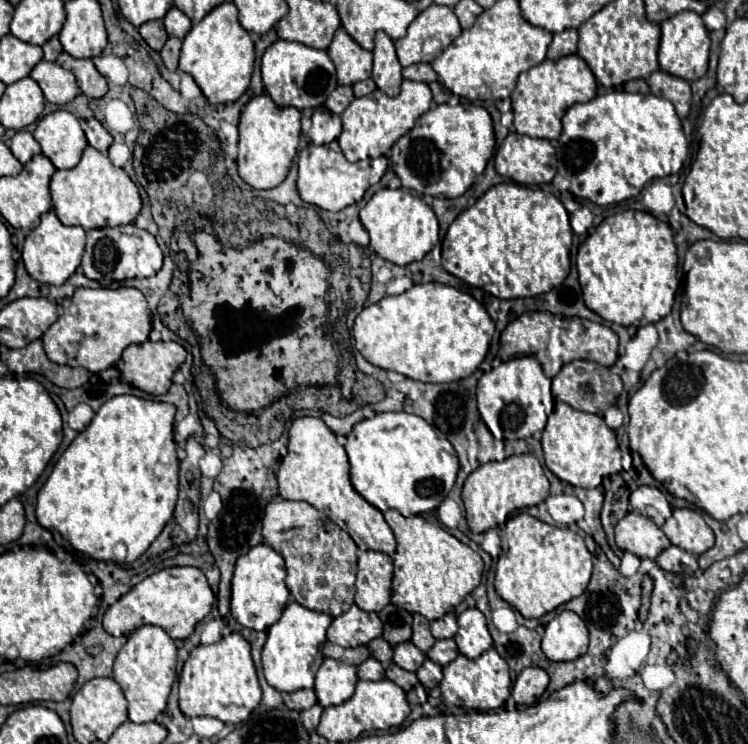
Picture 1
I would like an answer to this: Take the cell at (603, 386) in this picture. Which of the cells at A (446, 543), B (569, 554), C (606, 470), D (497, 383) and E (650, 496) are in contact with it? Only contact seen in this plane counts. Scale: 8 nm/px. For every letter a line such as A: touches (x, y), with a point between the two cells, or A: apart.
A: apart
B: apart
C: touches (579, 410)
D: touches (552, 390)
E: apart

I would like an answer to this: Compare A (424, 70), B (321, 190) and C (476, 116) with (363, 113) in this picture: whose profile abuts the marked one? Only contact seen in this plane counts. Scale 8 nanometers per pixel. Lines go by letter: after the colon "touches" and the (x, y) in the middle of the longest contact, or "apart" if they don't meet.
A: touches (417, 80)
B: touches (357, 160)
C: touches (410, 129)

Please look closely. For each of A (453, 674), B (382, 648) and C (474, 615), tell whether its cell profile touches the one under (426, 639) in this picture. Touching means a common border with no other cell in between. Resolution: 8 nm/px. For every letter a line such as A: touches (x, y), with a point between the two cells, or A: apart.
A: apart
B: apart
C: apart

